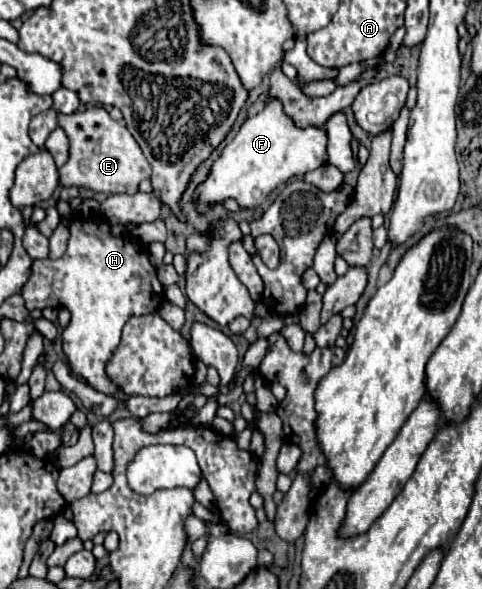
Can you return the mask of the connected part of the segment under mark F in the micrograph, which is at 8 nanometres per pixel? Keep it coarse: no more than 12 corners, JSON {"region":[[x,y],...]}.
{"region":[[278,100],[248,118],[194,190],[194,208],[324,166],[326,130],[296,128]]}

